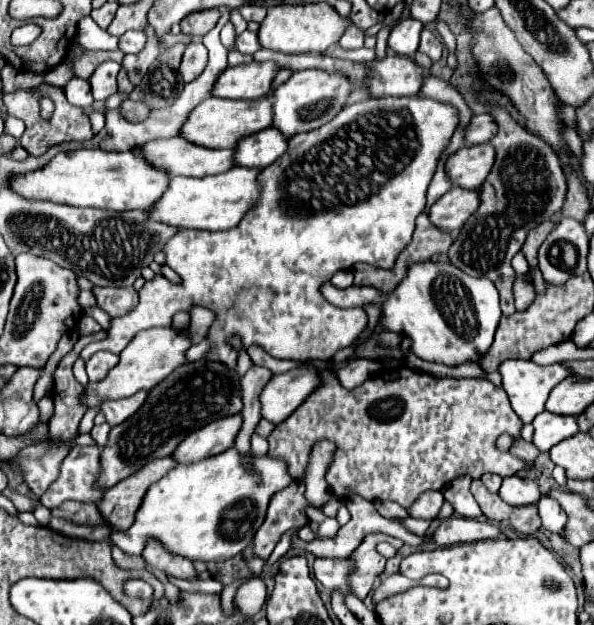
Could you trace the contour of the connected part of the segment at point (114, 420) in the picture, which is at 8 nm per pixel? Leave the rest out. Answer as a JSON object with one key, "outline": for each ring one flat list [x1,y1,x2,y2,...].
{"outline":[[137,391,137,395,131,395,129,399,117,399,117,401,105,401,101,403,101,411,107,417,109,425,119,425,123,423,127,417,131,417,137,407,141,407,147,399,147,391]]}

